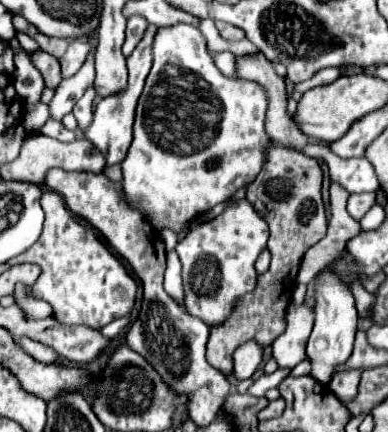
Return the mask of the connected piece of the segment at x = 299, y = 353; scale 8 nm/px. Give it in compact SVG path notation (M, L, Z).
M302 306L302 310L286 310L286 330L274 340L272 350L280 368L294 368L306 358L306 340L314 326L314 310Z

